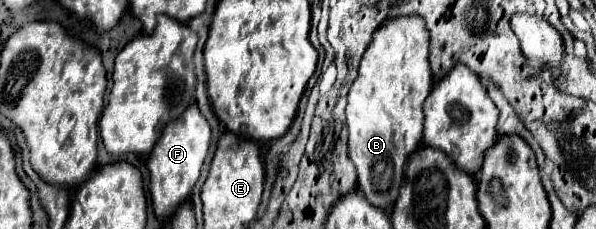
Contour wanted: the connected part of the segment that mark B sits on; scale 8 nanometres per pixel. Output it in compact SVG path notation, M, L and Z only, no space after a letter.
M391 17L375 29L347 97L349 159L355 163L359 191L383 211L391 211L403 181L403 167L423 135L423 101L431 93L429 31L423 17Z

